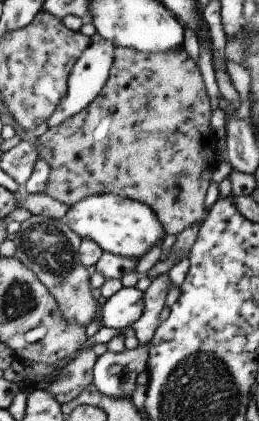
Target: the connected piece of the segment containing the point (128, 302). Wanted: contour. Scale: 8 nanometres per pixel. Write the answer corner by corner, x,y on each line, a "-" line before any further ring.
121,288
111,298
101,301
99,317
102,327
115,330
131,330
141,318
144,308
144,293
133,288

